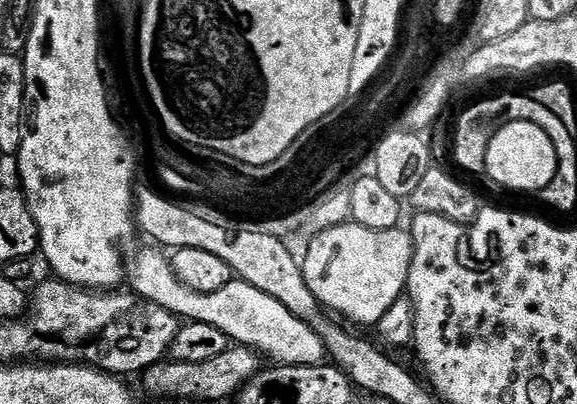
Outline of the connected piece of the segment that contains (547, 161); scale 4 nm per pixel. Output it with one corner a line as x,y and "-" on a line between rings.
512,122
503,128
497,129
490,140
490,145
484,148
484,164
486,160
486,172
502,188
511,188
514,192
538,192
541,193
556,178
560,171
558,165
558,148
554,140
549,136
550,132
545,128
536,126
532,122

